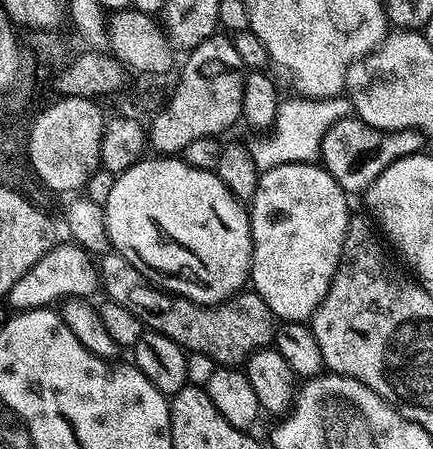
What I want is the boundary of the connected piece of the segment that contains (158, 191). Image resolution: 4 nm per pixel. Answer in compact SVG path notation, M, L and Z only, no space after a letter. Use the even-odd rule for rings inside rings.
M143 158L137 164L133 164L128 170L117 173L114 177L114 185L111 192L108 193L108 198L104 205L106 210L106 229L108 230L111 249L119 252L128 262L132 262L132 266L136 266L136 270L140 270L140 274L144 274L144 278L148 278L152 283L158 285L159 288L165 288L167 292L172 292L176 296L194 300L198 304L218 304L222 300L229 300L231 296L247 287L250 278L250 263L252 262L254 243L250 233L249 211L243 206L243 203L229 192L229 188L220 180L215 171L205 172L196 166L186 163L181 158L154 159L158 160Z

